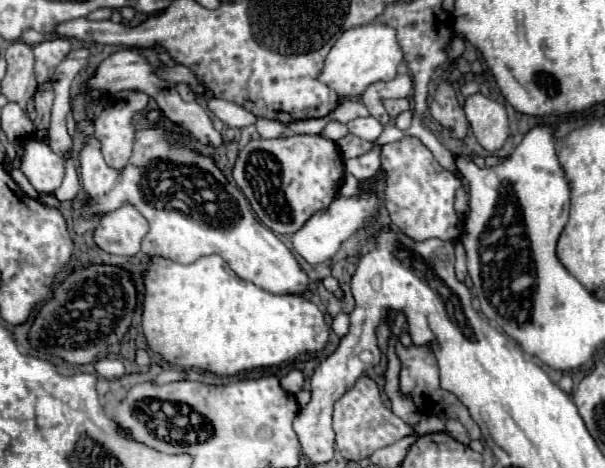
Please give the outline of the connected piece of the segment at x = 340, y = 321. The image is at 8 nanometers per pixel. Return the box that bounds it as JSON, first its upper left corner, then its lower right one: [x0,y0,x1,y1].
[332,314,349,338]

